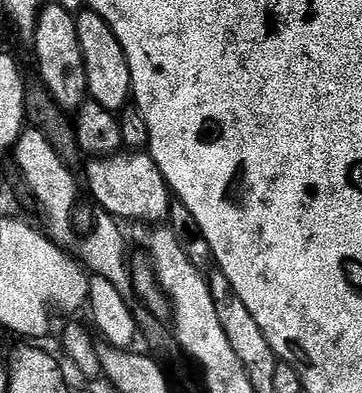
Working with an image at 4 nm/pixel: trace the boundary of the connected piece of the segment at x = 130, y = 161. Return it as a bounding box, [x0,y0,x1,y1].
[87,151,170,223]

